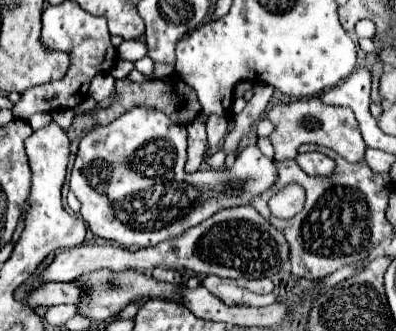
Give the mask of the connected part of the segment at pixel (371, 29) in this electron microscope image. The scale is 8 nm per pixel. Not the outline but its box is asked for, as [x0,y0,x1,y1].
[355,19,375,39]

